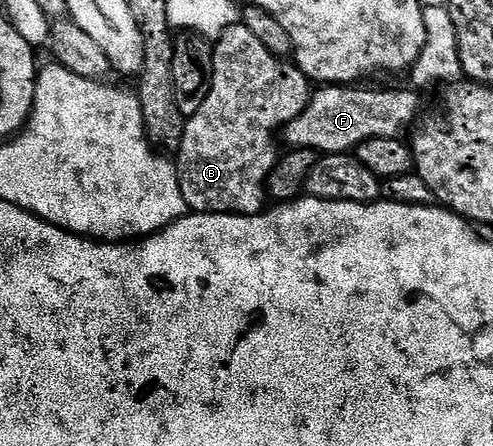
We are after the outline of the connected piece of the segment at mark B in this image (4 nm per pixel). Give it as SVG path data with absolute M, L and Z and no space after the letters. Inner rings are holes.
M240 23L233 25L230 29L225 29L222 32L222 36L213 42L212 48L214 50L214 58L212 59L212 83L208 91L208 99L204 99L204 104L200 106L200 111L196 111L196 115L186 118L184 139L180 143L176 154L180 191L186 200L187 210L195 213L236 213L239 215L261 213L268 201L266 181L270 178L274 164L278 162L280 156L280 148L278 149L277 143L274 142L274 136L277 133L279 136L285 130L286 125L292 123L292 119L296 119L296 115L300 115L300 111L304 111L304 107L308 107L312 96L312 82L309 77L305 77L298 70L298 66L294 64L293 60L272 55L272 51L268 51L268 47L264 47L264 43L260 43L260 39L256 39L256 35L252 35L252 31L248 31L248 27L244 27Z

